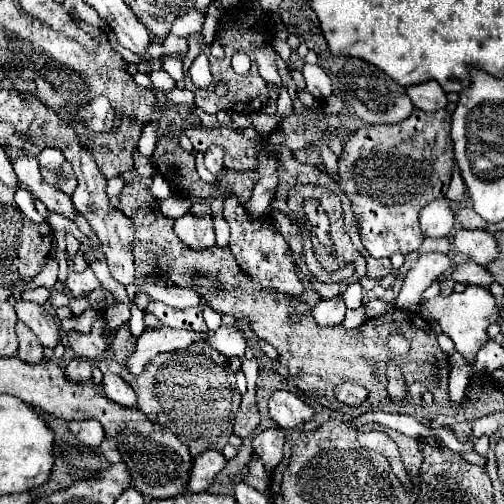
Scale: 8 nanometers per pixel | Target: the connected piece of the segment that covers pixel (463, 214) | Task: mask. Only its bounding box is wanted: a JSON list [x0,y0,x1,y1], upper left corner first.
[455,194,487,230]

